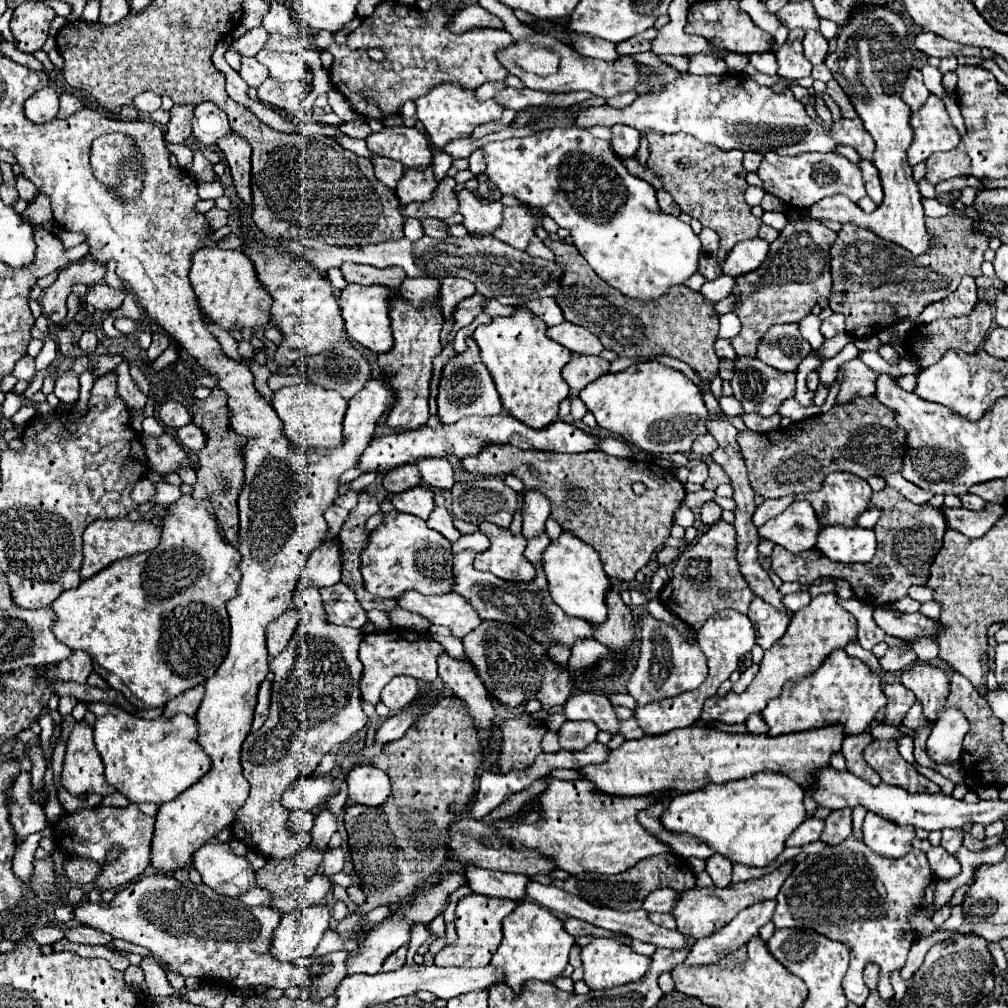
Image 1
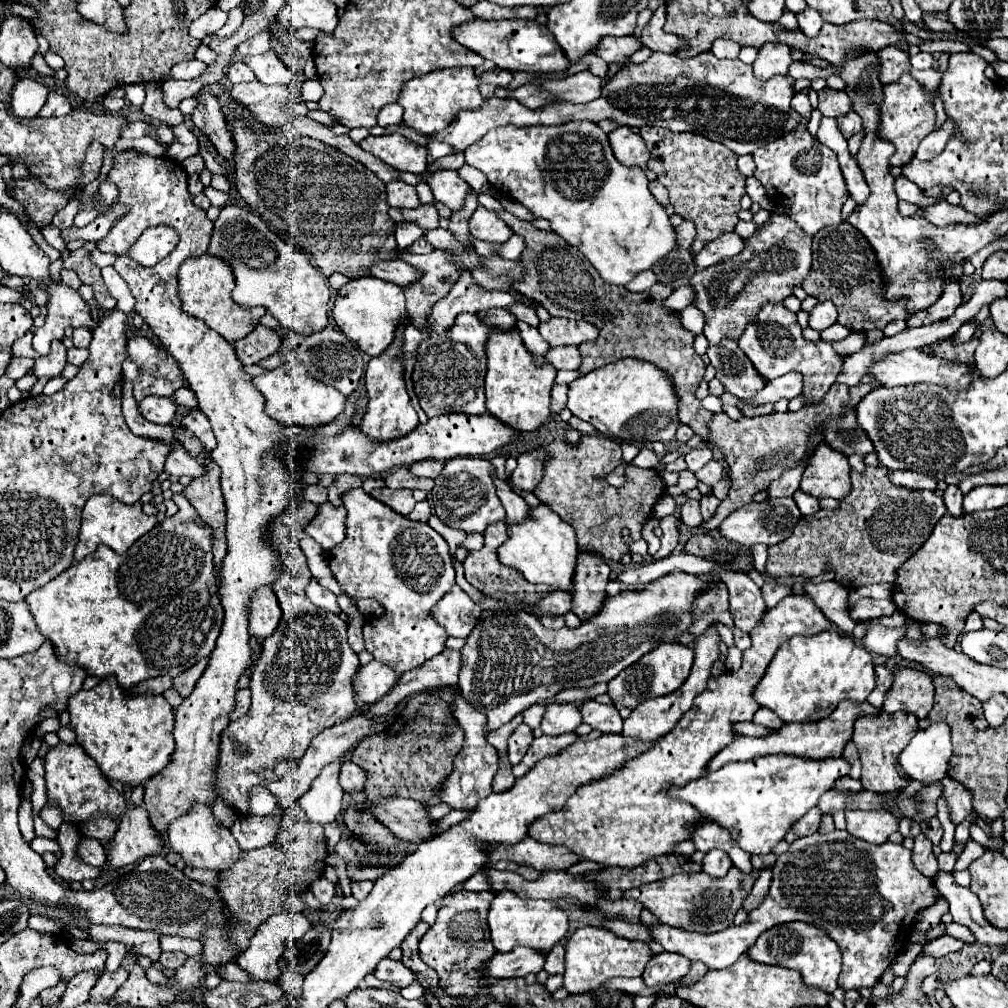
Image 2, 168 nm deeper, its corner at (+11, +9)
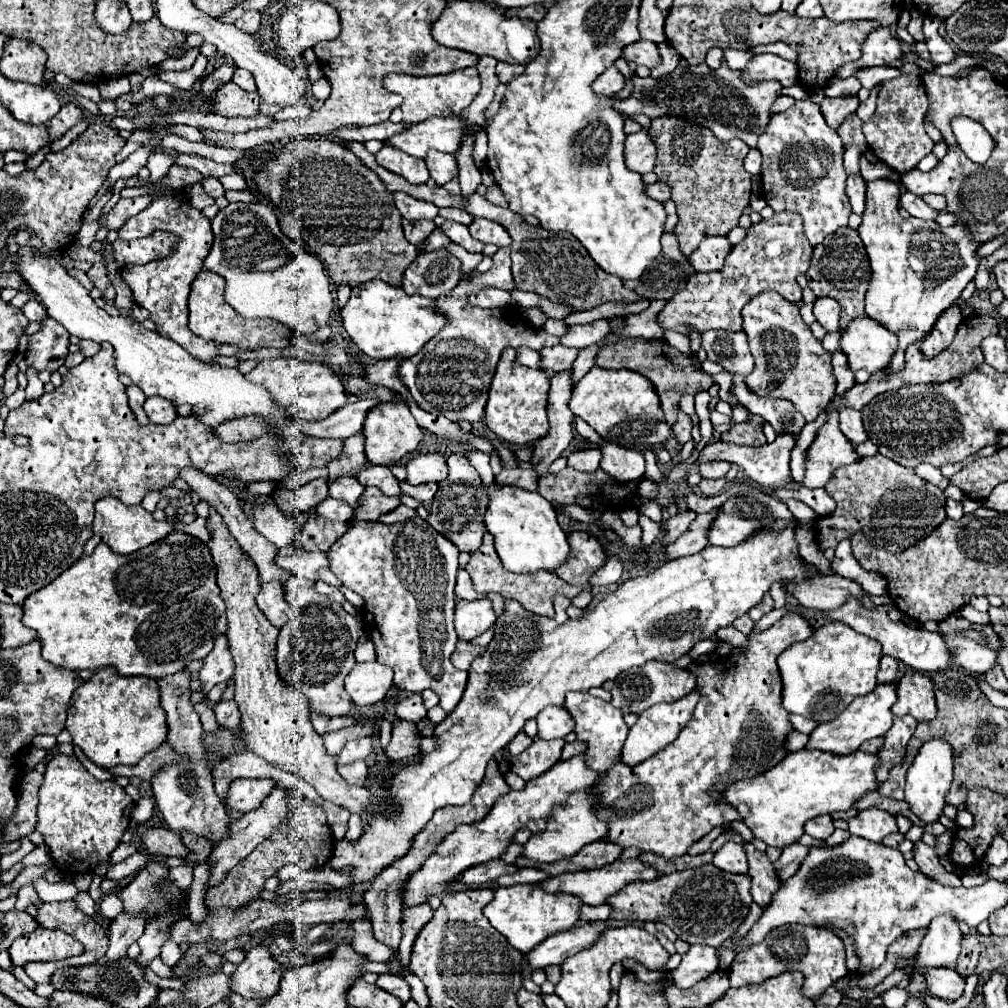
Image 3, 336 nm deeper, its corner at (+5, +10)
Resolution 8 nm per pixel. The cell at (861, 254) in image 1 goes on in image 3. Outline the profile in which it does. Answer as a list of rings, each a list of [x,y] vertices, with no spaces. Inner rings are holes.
[[[840,228],[834,232],[834,236],[826,236],[822,244],[814,248],[814,256],[810,262],[810,268],[806,270],[806,280],[810,290],[816,296],[828,296],[834,298],[842,306],[840,314],[840,328],[846,328],[850,320],[866,316],[864,312],[864,292],[870,282],[870,262],[864,252],[864,244],[856,230],[852,228]]]

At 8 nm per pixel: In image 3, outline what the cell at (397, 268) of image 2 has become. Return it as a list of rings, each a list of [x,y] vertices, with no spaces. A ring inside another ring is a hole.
[[[446,248],[434,252],[420,252],[418,258],[408,266],[402,290],[410,296],[438,298],[456,288],[460,282],[460,260],[452,256]]]

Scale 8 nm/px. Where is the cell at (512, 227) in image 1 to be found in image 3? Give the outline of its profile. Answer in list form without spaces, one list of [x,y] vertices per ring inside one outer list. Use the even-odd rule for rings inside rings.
[[[474,218],[474,222],[470,224],[470,234],[484,244],[510,246],[510,236],[508,236],[506,228],[502,228],[498,222],[492,222],[486,218]]]

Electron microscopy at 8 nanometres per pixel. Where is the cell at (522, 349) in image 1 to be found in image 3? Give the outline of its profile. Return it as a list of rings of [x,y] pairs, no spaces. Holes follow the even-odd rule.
[[[506,348],[502,354],[490,392],[488,392],[488,402],[484,408],[484,422],[486,426],[500,436],[502,440],[510,444],[532,444],[540,438],[546,436],[548,432],[548,416],[546,416],[546,400],[548,400],[548,390],[550,390],[550,380],[546,372],[526,368],[526,366],[516,366],[514,364],[516,350]]]

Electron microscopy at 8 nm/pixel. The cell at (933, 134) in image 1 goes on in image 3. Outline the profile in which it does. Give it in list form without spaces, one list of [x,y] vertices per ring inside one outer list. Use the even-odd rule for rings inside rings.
[[[900,74],[898,78],[892,78],[882,84],[878,92],[876,112],[868,122],[862,124],[862,132],[872,154],[898,174],[916,168],[916,164],[934,148],[934,142],[928,138],[922,124],[926,110],[928,100],[926,90],[922,88],[922,78],[918,74]]]

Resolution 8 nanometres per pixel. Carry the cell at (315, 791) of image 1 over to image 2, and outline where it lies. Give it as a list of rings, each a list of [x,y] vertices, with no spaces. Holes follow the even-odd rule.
[[[264,785],[250,789],[250,815],[270,815],[278,809],[278,799]]]

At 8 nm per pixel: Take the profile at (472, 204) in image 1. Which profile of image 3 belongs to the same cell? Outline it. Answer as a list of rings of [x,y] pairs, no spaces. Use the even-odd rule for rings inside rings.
[[[428,150],[424,162],[430,170],[430,176],[436,180],[438,186],[444,186],[448,180],[458,176],[458,166],[454,164],[454,156],[450,156],[450,154],[444,154],[438,150]]]

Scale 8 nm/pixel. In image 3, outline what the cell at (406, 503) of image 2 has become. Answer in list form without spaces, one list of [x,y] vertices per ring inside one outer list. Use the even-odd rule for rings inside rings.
[[[366,488],[356,510],[354,510],[354,520],[376,520],[378,516],[392,512],[400,504],[398,496],[386,496],[378,488]]]

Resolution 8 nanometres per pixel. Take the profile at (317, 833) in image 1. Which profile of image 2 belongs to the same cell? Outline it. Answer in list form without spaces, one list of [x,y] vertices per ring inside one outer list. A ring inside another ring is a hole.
[[[342,761],[328,763],[320,775],[312,781],[312,787],[302,795],[300,807],[308,815],[310,821],[326,825],[332,823],[342,811],[344,791],[338,783],[338,771]]]

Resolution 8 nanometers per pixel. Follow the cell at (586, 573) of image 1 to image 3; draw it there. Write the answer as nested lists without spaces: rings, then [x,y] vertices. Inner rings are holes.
[[[482,484],[484,492],[490,498],[488,510],[484,514],[486,530],[494,536],[496,552],[510,572],[536,572],[548,570],[554,572],[570,554],[570,544],[566,540],[566,532],[560,528],[556,520],[556,512],[552,504],[542,498],[538,492],[528,492],[524,488],[512,484]]]

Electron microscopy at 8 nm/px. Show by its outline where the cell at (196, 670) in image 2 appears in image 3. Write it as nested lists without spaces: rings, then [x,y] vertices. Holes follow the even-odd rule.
[[[220,634],[214,642],[212,652],[204,658],[204,668],[200,670],[202,692],[210,692],[216,684],[226,682],[234,674],[234,660],[230,656],[230,646],[226,634]]]

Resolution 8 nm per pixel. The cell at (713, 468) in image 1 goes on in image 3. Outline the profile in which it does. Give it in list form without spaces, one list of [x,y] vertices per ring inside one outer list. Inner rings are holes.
[[[704,462],[700,464],[700,476],[702,478],[722,478],[730,470],[730,464],[726,462]]]

